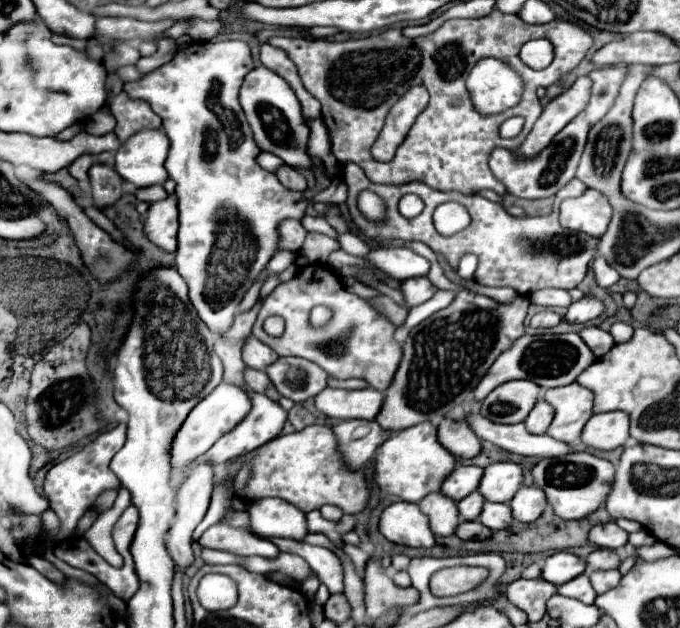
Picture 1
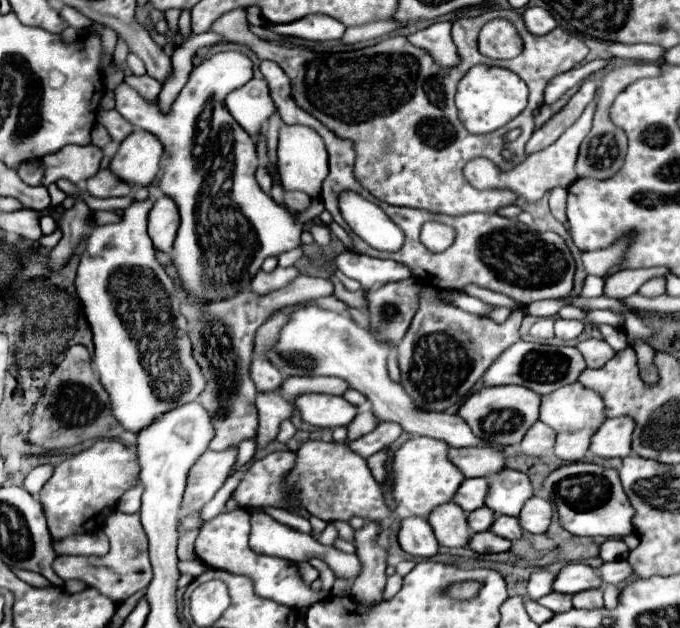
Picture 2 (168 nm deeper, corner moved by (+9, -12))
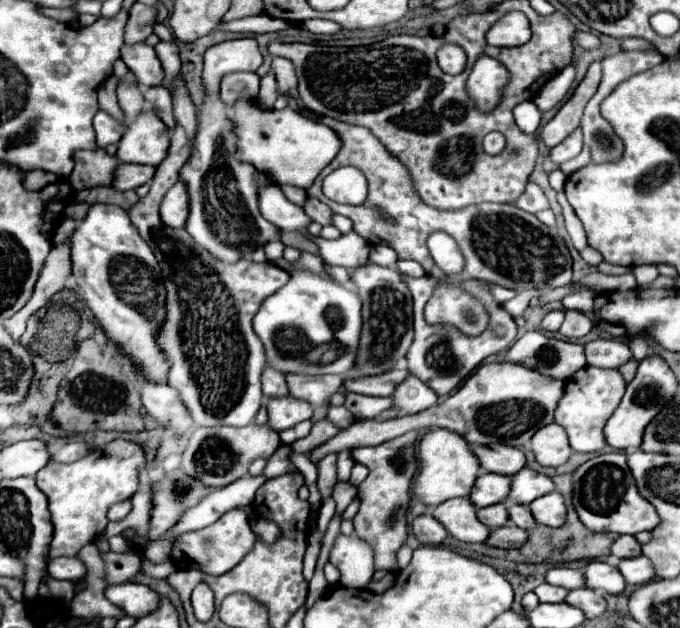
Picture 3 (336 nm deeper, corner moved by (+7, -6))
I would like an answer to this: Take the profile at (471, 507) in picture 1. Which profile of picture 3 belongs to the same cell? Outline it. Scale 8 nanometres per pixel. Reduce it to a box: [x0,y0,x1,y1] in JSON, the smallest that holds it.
[478,502,508,528]

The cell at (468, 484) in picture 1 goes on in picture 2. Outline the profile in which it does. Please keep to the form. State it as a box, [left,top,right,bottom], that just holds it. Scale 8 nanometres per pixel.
[454,478,488,512]

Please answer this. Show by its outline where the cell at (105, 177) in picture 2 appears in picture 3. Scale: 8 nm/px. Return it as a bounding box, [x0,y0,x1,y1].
[112,164,156,190]

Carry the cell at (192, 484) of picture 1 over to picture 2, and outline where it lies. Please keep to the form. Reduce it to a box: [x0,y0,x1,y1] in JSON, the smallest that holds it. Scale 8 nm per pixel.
[180,446,238,516]

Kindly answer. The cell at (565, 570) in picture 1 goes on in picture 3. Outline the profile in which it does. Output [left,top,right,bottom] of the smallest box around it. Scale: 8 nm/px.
[584,560,626,594]

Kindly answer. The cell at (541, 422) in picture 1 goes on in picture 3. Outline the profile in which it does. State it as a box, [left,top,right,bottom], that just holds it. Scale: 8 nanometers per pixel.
[530,422,572,466]

